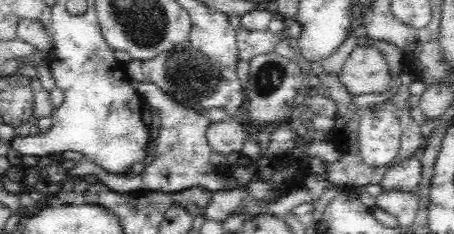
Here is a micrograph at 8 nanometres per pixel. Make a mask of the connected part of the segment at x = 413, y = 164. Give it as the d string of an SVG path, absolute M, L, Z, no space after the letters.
M421 153L391 167L380 182L382 190L417 192L421 180Z

